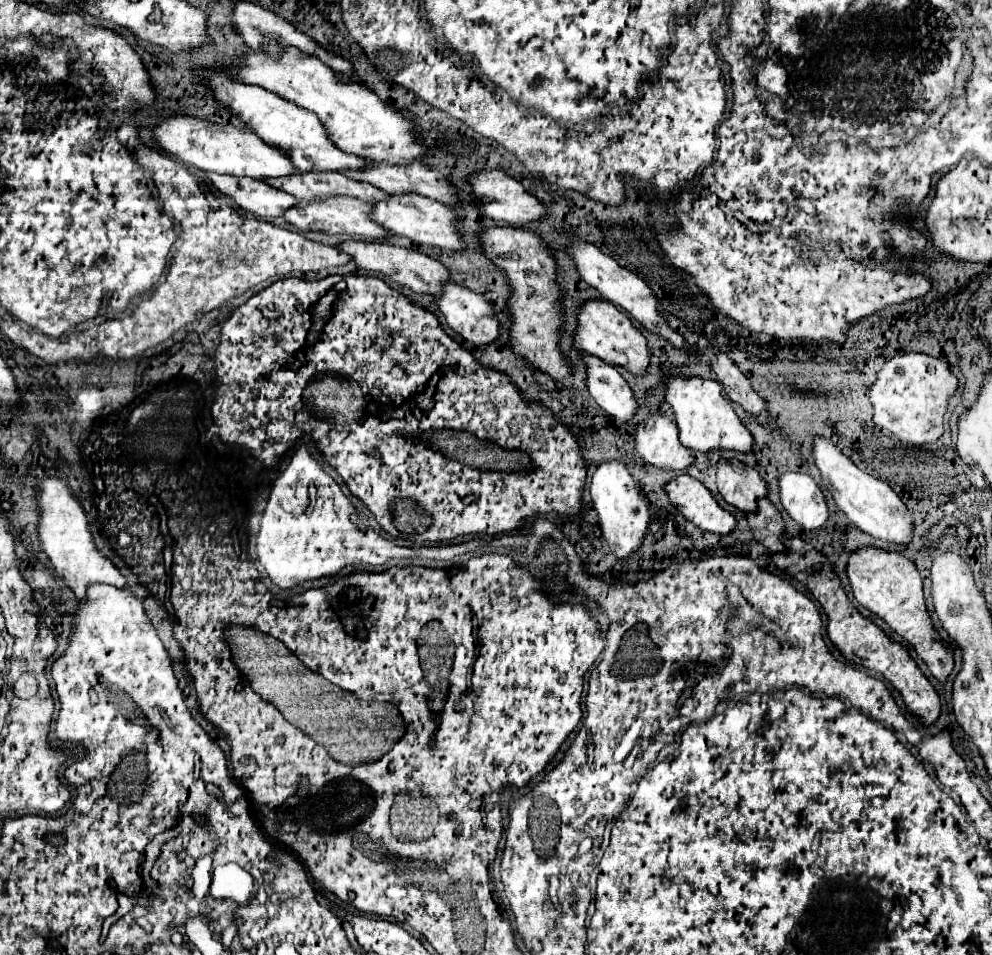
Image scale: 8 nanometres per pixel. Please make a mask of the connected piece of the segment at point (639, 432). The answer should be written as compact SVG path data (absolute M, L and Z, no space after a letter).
M650 414L634 426L634 450L644 462L660 468L686 470L692 464L692 452L678 440L676 422L668 416Z

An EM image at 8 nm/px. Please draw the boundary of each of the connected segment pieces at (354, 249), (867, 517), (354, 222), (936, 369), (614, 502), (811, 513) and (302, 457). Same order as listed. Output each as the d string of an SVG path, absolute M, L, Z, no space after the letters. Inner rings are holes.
M360 240L340 242L336 248L340 252L346 252L358 268L382 272L384 276L392 278L400 286L410 288L416 294L440 294L440 286L444 282L450 282L448 270L440 262L436 262L434 258L430 258L426 254L420 254L416 250L408 250L408 248L400 248L400 246L390 246L390 244L380 244L380 242L360 242Z
M814 436L812 442L812 456L814 464L820 470L820 476L826 482L826 488L830 488L830 494L836 502L836 506L846 514L846 518L860 528L866 534L872 534L874 538L896 542L896 544L908 544L912 536L912 516L906 508L906 504L898 498L898 494L882 480L862 472L848 456L842 454L836 444L824 436Z
M332 196L332 198L316 198L316 202L300 202L296 206L292 206L292 210L284 212L284 220L288 220L292 226L296 226L300 232L308 232L308 230L320 230L326 234L338 234L338 236L364 236L370 240L388 236L390 232L386 232L382 226L374 224L368 218L368 204L360 202L356 198L344 198L344 196Z
M917 352L896 355L884 364L876 384L870 388L874 424L914 446L936 442L944 432L942 416L946 412L946 400L956 390L956 384L958 380L938 358Z
M610 460L610 462L598 462L594 474L592 474L592 484L590 484L590 496L594 510L598 512L598 524L602 528L602 536L608 542L610 550L618 558L628 558L640 544L648 528L650 520L650 510L636 488L634 478L626 470L622 462Z
M784 472L778 476L780 502L788 516L804 530L820 528L828 520L828 506L822 488L800 472Z
M306 444L298 446L298 450L292 454L286 470L281 471L273 482L270 500L268 500L268 506L264 510L264 518L260 516L260 528L256 534L258 540L256 550L258 550L259 564L264 566L263 569L268 572L268 578L274 584L278 584L280 588L298 586L304 580L312 580L312 578L334 576L346 564L352 564L352 562L364 562L364 564L380 566L388 558L419 557L436 561L450 561L456 556L468 553L456 554L456 548L460 548L462 544L468 544L468 542L446 545L454 546L454 556L450 556L450 548L446 548L445 545L420 548L401 547L392 544L386 538L382 538L374 530L362 532L350 522L350 516L348 516L348 504L350 502L346 502L346 506L334 506L334 504L330 506L330 500L334 498L330 494L334 494L334 486L338 486L336 480L332 480L328 474L324 474L324 468L318 464L314 454L308 452ZM310 482L316 484L318 498L316 498L316 506L314 506L312 514L306 514Z

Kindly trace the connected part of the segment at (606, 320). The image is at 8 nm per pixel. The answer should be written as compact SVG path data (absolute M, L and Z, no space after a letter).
M584 300L576 308L576 332L574 332L574 348L594 354L610 364L620 364L628 368L632 374L642 374L650 362L650 350L646 346L646 338L632 326L630 318L622 314L616 306L606 300Z

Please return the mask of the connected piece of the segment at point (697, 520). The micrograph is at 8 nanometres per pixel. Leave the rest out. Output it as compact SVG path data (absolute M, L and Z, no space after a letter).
M682 474L664 484L664 492L670 498L670 504L698 528L728 534L734 530L734 516L720 508L712 496L712 492L696 478Z

